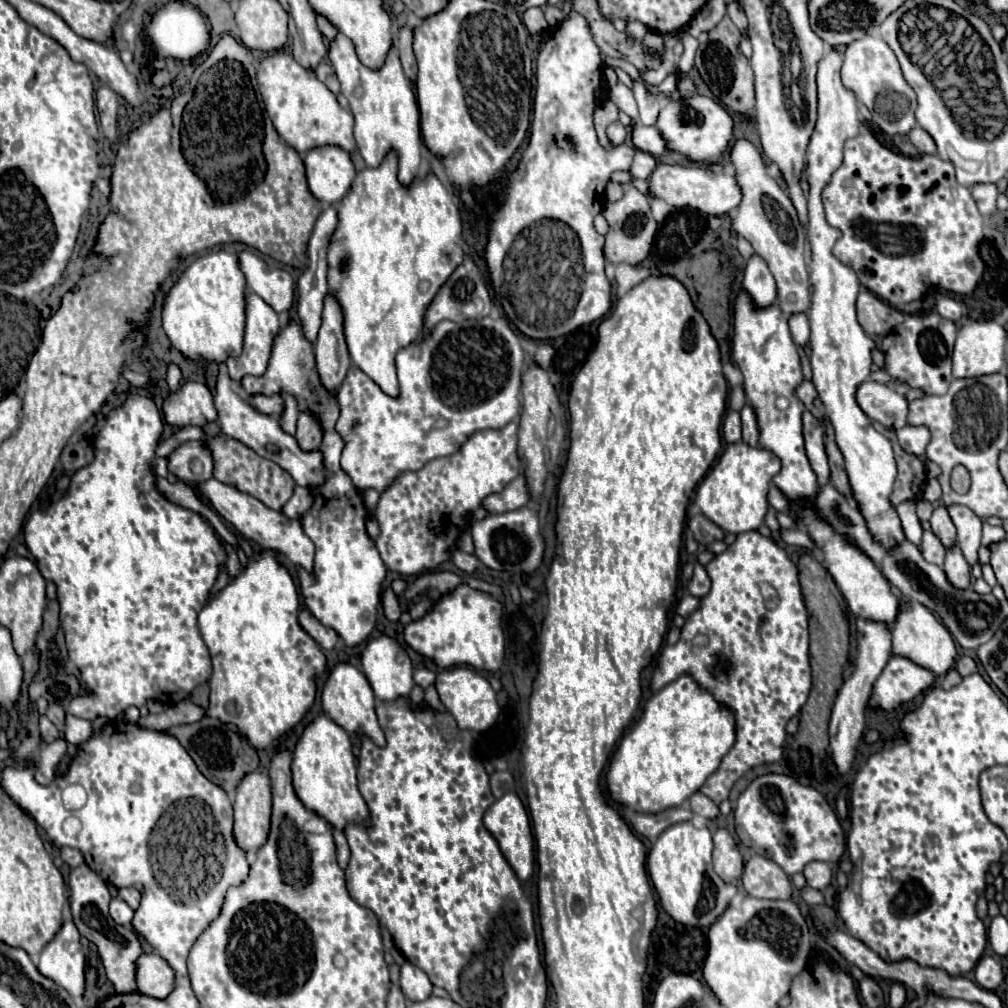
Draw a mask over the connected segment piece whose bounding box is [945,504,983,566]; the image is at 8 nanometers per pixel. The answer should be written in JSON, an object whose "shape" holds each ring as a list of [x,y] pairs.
{"shape":[[[951,504],[945,506],[955,528],[957,528],[957,544],[965,556],[965,560],[975,566],[977,564],[977,550],[981,546],[981,518],[975,516],[967,506]]]}

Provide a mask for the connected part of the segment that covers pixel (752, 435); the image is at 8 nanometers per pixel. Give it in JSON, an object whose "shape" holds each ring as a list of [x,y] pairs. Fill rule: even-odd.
{"shape":[[[747,404],[743,410],[741,410],[741,422],[743,422],[743,442],[757,448],[759,444],[759,430],[757,430],[757,420],[755,420],[755,414],[753,414],[753,408]]]}

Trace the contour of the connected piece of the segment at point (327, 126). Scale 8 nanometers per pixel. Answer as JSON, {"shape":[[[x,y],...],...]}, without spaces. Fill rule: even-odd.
{"shape":[[[277,52],[273,56],[263,58],[257,68],[257,82],[261,98],[265,102],[265,110],[279,138],[293,150],[305,154],[307,150],[323,144],[335,144],[345,148],[347,152],[355,150],[353,116],[349,116],[349,112],[337,104],[335,94],[323,82],[319,82],[315,72],[301,68],[291,54]],[[349,122],[351,122],[351,134],[349,134]]]}

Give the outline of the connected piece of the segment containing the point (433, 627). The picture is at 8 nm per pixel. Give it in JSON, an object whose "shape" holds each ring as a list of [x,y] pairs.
{"shape":[[[459,584],[449,594],[441,596],[427,616],[407,624],[403,638],[409,648],[435,662],[439,668],[471,666],[475,670],[497,672],[505,658],[501,612],[503,604],[495,596],[473,590],[467,584]]]}

